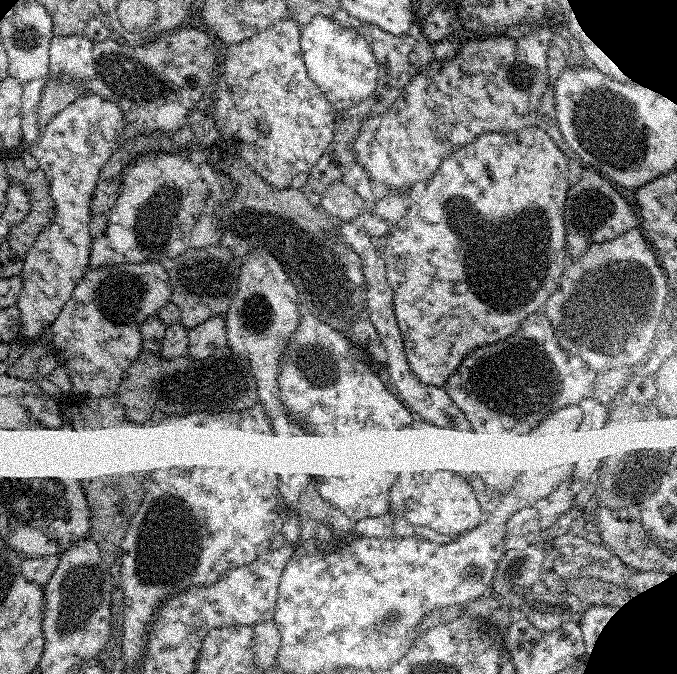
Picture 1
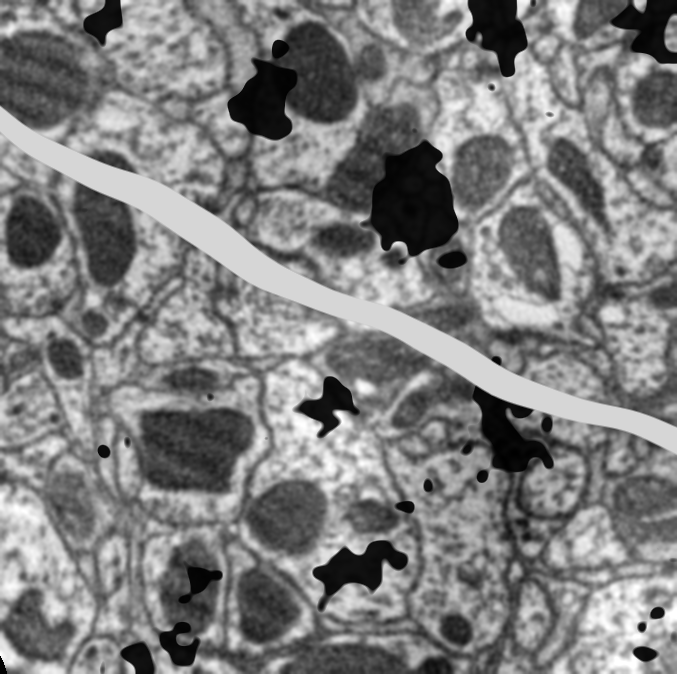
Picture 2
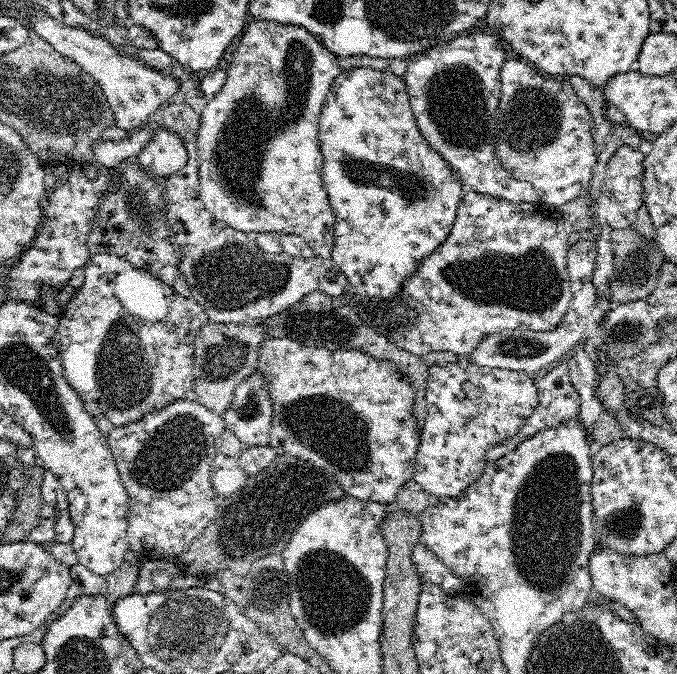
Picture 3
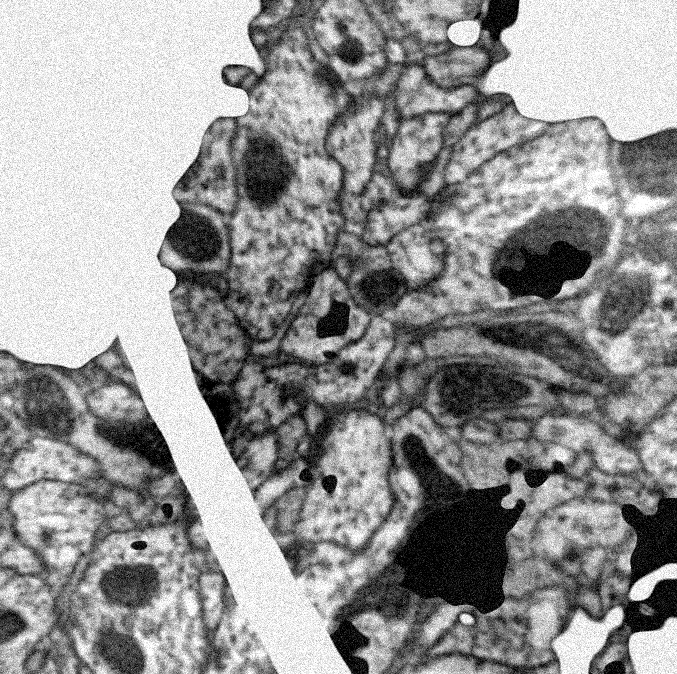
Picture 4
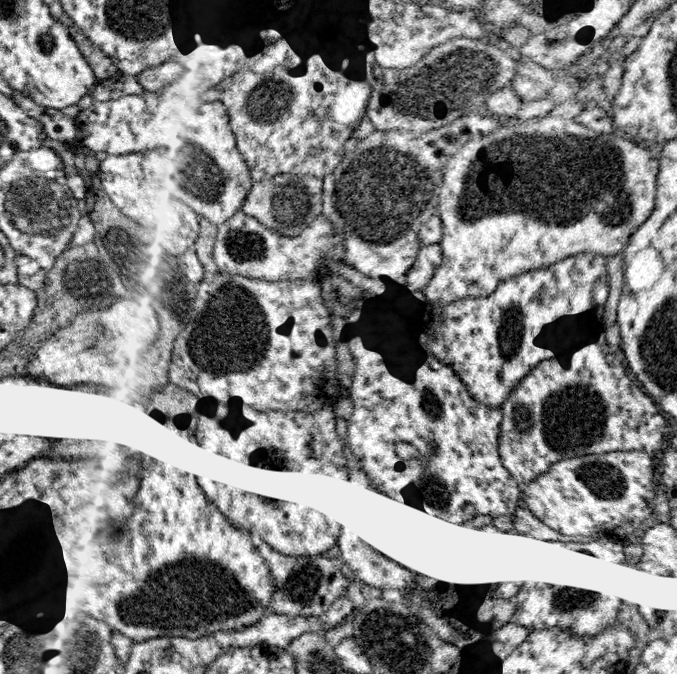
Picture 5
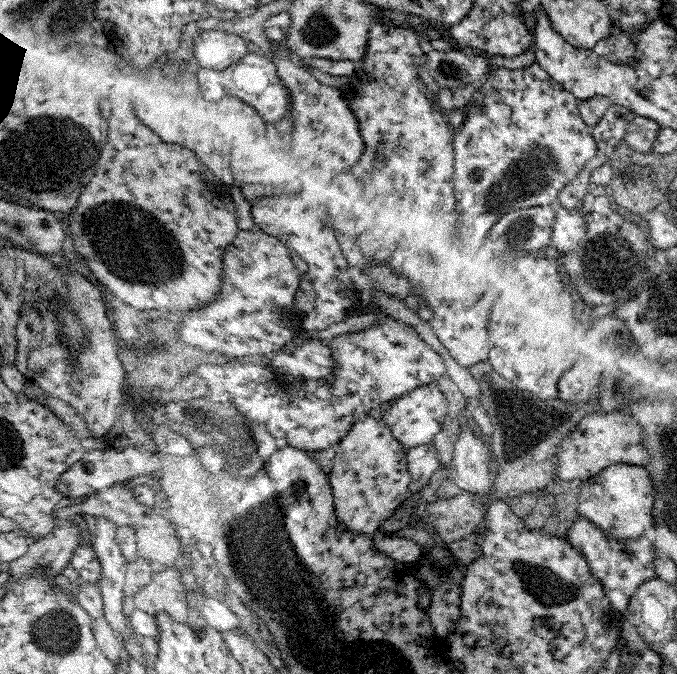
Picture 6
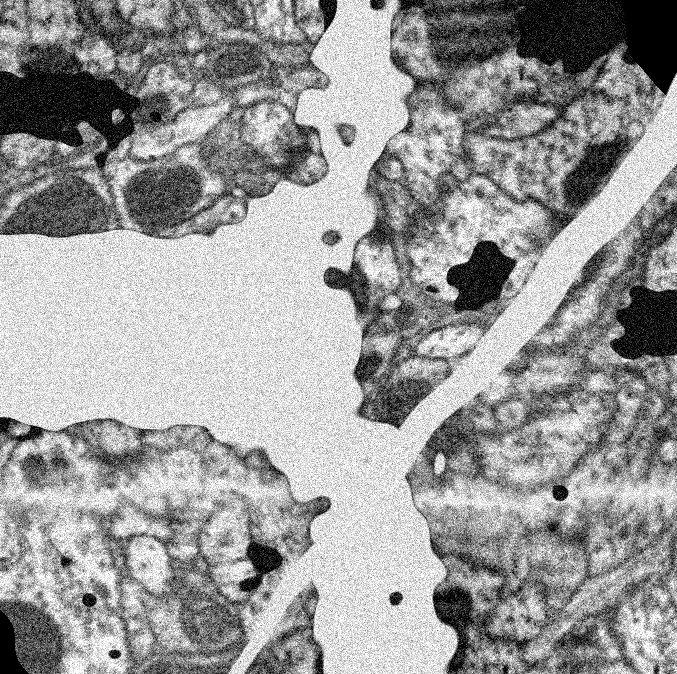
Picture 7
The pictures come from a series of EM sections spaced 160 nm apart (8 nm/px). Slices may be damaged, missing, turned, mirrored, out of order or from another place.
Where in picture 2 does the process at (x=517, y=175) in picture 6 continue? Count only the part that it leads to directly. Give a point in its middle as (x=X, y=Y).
(x=183, y=582)

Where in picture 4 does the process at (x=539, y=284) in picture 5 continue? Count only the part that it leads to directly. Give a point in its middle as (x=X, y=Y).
(x=290, y=202)

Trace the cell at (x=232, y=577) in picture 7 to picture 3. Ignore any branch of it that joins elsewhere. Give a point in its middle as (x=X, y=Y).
(x=166, y=154)

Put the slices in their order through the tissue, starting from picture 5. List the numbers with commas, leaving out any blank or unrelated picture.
5, 3, 2, 1, 7, 4, 6

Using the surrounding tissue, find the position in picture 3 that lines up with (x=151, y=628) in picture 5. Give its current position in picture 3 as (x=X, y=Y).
(x=571, y=579)

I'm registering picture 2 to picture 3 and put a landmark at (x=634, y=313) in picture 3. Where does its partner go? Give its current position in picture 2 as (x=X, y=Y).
(x=58, y=432)

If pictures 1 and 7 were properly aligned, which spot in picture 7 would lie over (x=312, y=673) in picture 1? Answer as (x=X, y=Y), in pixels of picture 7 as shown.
(x=464, y=59)

